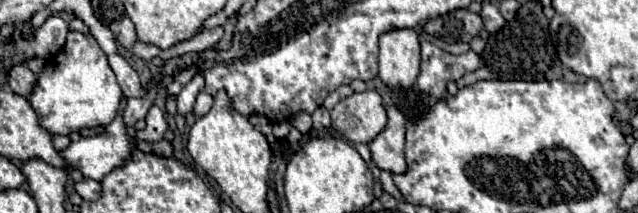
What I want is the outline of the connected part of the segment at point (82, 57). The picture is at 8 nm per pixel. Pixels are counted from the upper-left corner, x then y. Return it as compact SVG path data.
M70 32L64 50L58 52L54 56L54 62L46 64L46 68L36 76L36 84L34 84L32 94L28 96L28 102L36 110L38 122L44 130L48 130L50 134L68 136L68 134L78 132L82 128L110 124L118 114L120 98L122 98L122 90L116 82L116 76L112 74L112 68L108 66L108 60L104 58L104 52L96 44L96 40L92 36L84 36L82 32Z

